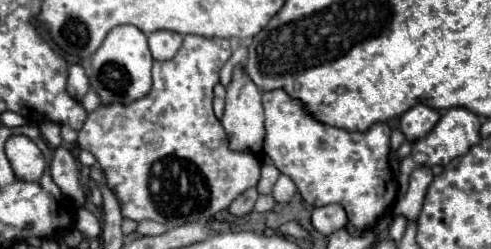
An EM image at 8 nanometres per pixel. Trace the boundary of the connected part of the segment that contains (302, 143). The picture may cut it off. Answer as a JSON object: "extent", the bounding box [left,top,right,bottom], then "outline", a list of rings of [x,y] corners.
{"extent":[263,90,397,230],"outline":[[[285,90],[263,92],[263,108],[263,154],[271,158],[279,172],[291,176],[307,204],[343,204],[349,222],[359,230],[367,230],[395,202],[397,180],[389,166],[389,124],[377,122],[365,132],[335,128],[315,120],[303,102],[291,98]]]}

